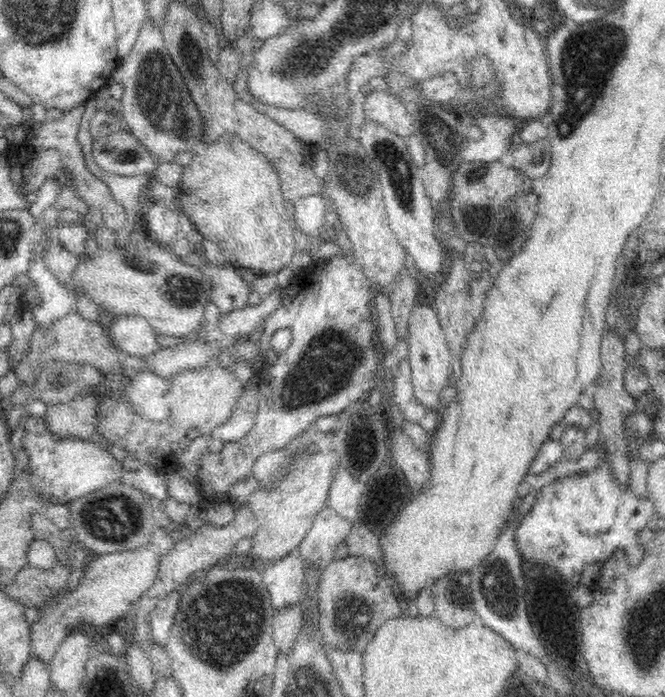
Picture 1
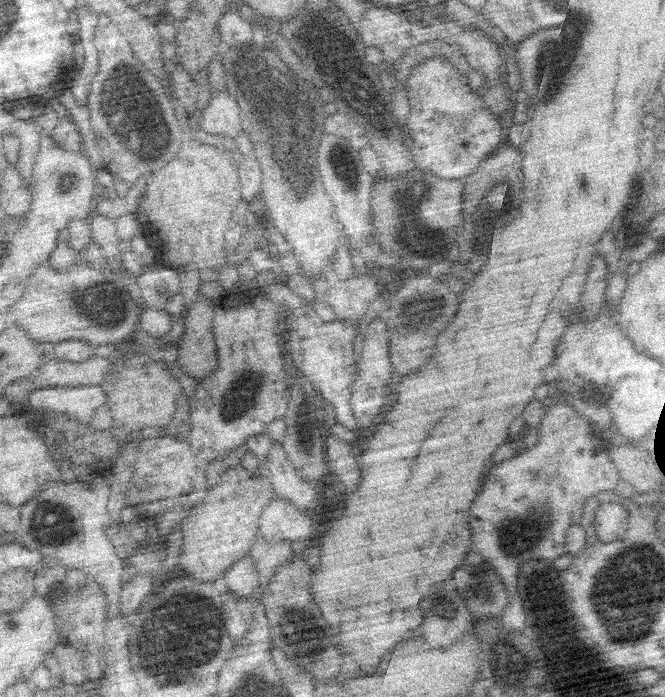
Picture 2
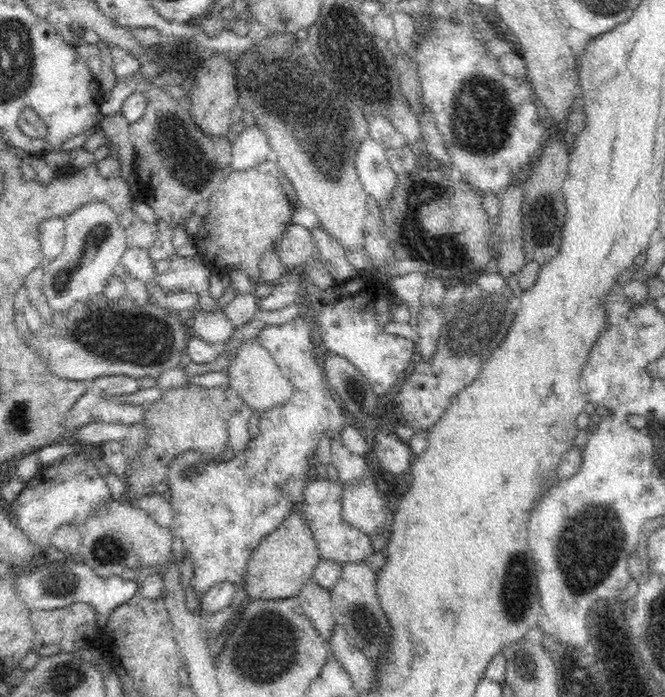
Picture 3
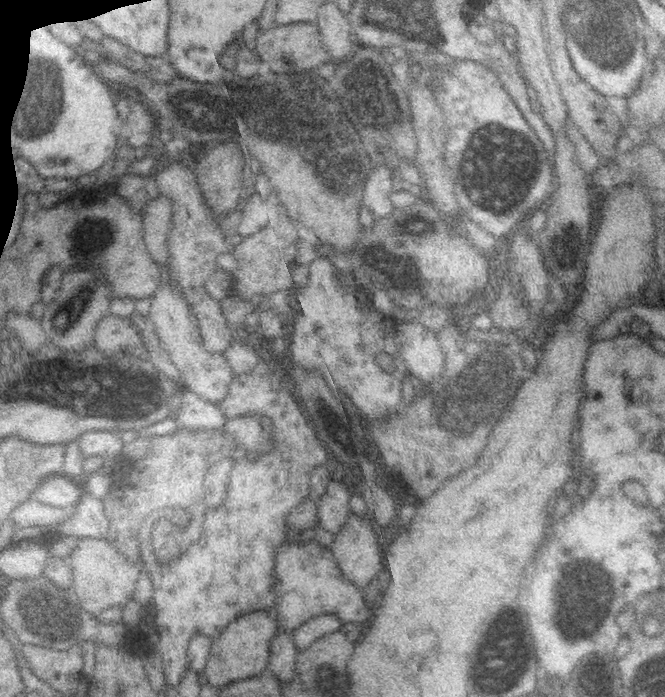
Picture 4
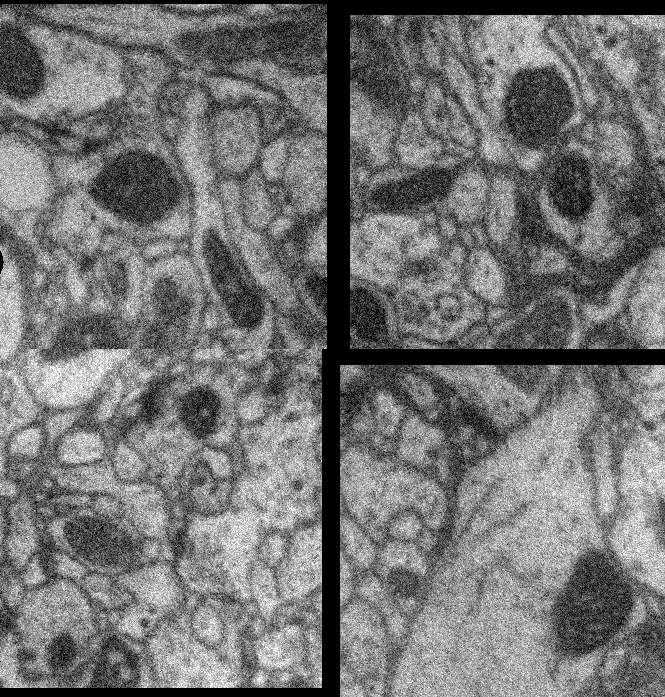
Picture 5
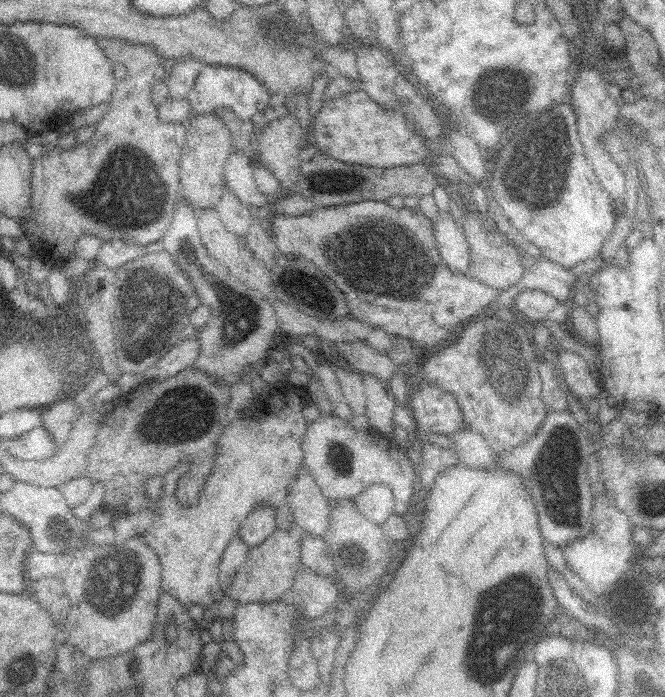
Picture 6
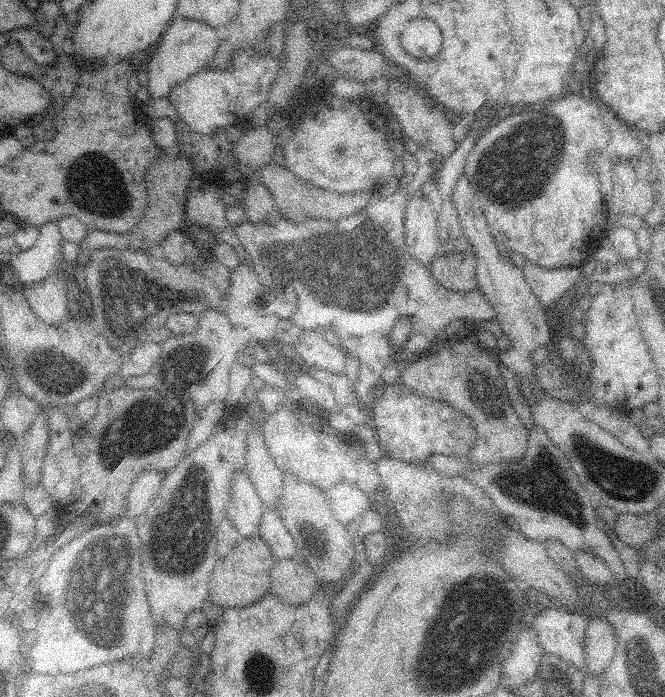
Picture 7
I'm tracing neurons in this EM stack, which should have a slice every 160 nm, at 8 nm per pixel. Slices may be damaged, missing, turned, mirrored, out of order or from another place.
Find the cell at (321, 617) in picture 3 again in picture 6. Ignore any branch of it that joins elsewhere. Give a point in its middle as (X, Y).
(312, 515)

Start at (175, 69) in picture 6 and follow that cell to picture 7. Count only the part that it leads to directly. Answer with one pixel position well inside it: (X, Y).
(185, 48)

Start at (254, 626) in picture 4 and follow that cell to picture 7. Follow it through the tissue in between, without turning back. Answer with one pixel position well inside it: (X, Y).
(244, 579)

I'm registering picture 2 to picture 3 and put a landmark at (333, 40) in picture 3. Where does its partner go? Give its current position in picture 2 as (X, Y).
(312, 28)

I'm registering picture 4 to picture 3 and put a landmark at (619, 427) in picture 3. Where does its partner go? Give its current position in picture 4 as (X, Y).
(620, 500)

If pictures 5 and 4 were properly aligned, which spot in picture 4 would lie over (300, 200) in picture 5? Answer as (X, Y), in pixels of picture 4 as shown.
(268, 271)

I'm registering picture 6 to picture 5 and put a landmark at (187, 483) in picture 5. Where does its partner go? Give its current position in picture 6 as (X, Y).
(169, 479)

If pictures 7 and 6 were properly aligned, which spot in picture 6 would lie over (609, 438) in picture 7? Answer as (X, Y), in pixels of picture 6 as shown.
(629, 440)

